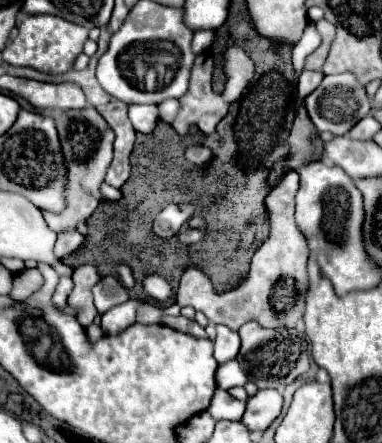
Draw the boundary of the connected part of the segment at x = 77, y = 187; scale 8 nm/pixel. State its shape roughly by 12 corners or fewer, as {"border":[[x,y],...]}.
{"border":[[94,106],[56,114],[66,208],[42,210],[54,232],[102,200],[114,132]]}

